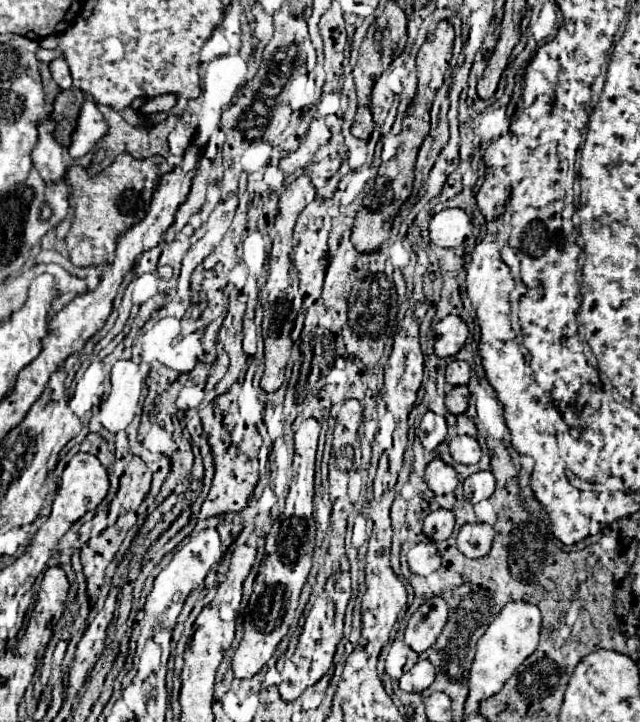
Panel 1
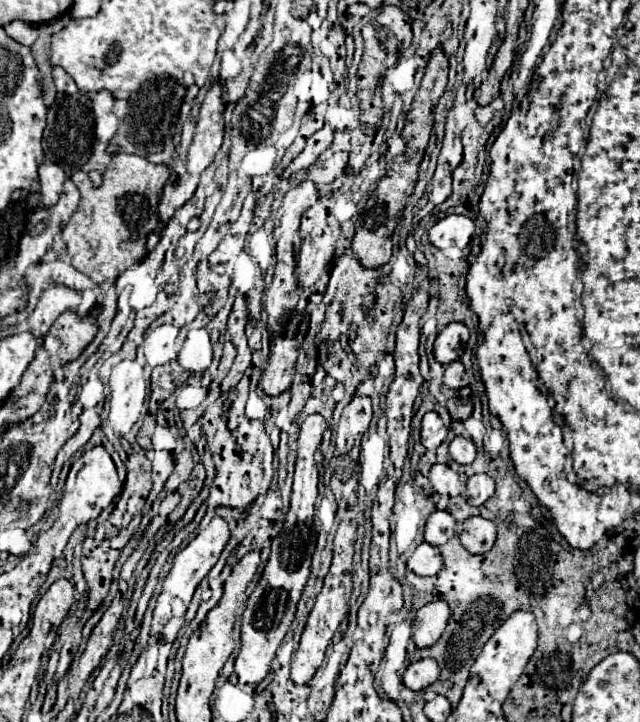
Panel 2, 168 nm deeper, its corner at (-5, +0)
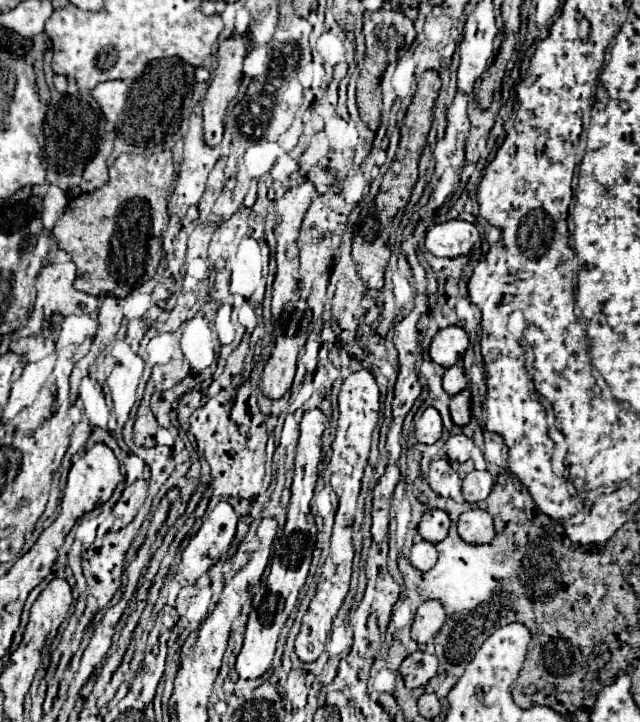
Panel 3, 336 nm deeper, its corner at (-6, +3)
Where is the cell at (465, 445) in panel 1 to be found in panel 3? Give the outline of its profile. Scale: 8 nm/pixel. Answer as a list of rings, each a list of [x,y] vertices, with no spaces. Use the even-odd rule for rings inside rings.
[[[452,435],[452,437],[446,441],[448,459],[450,459],[450,461],[464,463],[464,461],[470,459],[472,447],[474,447],[474,443],[472,443],[470,437],[466,437],[466,435]]]

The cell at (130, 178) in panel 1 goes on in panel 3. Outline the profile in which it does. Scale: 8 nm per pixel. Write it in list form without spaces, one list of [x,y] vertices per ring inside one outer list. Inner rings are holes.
[[[162,151],[154,155],[120,155],[110,167],[110,181],[104,187],[92,193],[76,195],[68,201],[66,213],[56,223],[52,233],[58,241],[58,247],[64,249],[76,265],[78,277],[74,281],[74,287],[78,291],[94,297],[110,295],[120,299],[154,277],[162,257],[162,233],[168,227],[166,197],[174,185],[174,179],[176,173],[172,165],[172,151]]]

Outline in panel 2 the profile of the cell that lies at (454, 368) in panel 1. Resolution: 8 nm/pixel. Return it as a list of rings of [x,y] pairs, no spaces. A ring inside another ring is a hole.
[[[455,360],[451,364],[447,364],[447,370],[445,370],[445,384],[453,390],[459,390],[463,386],[469,386],[469,374],[465,370],[465,366]]]

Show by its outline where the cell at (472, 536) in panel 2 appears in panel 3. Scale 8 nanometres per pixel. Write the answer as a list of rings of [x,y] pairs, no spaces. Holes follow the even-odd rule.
[[[478,507],[462,513],[458,519],[458,535],[472,545],[490,543],[494,539],[492,517]]]

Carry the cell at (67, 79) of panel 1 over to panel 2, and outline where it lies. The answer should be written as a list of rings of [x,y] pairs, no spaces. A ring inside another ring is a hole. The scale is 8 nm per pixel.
[[[61,66],[53,68],[53,80],[55,80],[55,86],[59,92],[67,92],[67,84],[71,82],[71,76]]]

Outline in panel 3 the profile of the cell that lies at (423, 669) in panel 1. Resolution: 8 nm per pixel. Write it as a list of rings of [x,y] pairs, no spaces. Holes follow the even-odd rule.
[[[414,651],[400,665],[404,685],[408,689],[416,689],[416,687],[426,685],[436,675],[436,667],[438,667],[438,659],[434,655],[424,653],[424,651]]]

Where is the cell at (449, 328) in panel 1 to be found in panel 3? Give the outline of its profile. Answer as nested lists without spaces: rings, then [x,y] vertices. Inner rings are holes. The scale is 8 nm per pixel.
[[[446,327],[438,331],[430,343],[430,357],[444,369],[462,361],[468,349],[468,335],[460,327]]]

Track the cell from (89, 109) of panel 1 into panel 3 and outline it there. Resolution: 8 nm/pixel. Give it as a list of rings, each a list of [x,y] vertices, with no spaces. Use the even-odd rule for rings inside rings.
[[[120,79],[104,81],[96,85],[96,89],[92,91],[92,97],[98,101],[106,119],[114,123],[120,117],[120,113],[124,111],[124,103],[128,97],[128,83]]]

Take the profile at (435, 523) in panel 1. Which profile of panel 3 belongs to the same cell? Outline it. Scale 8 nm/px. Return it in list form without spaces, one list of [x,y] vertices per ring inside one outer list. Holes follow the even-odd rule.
[[[432,509],[422,515],[422,521],[418,525],[418,533],[424,541],[438,543],[448,535],[448,527],[450,527],[448,513],[444,513],[440,509]]]

